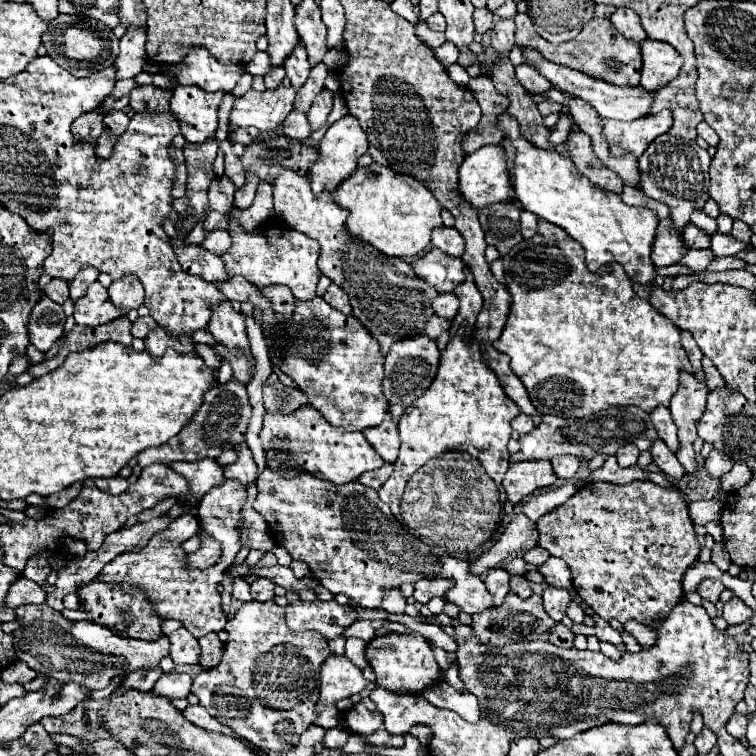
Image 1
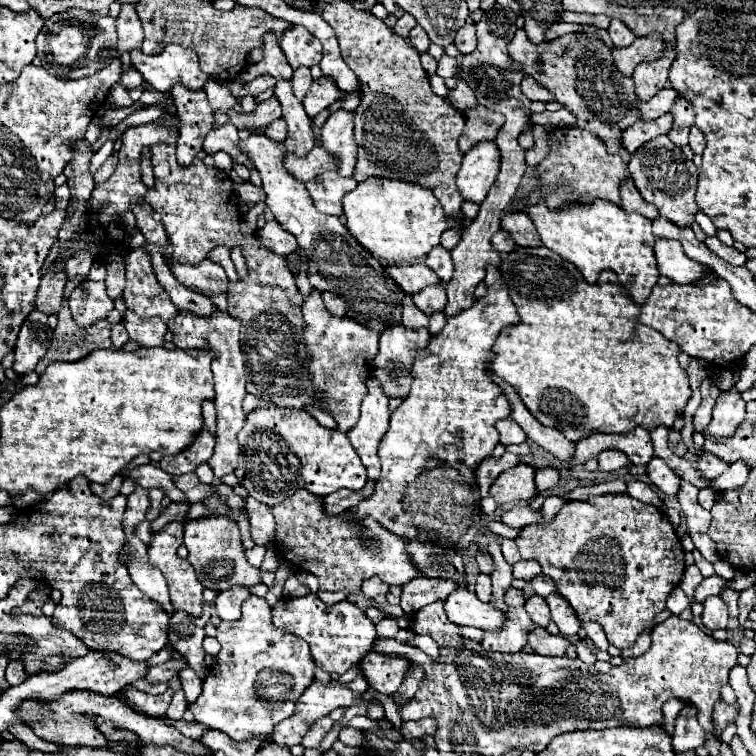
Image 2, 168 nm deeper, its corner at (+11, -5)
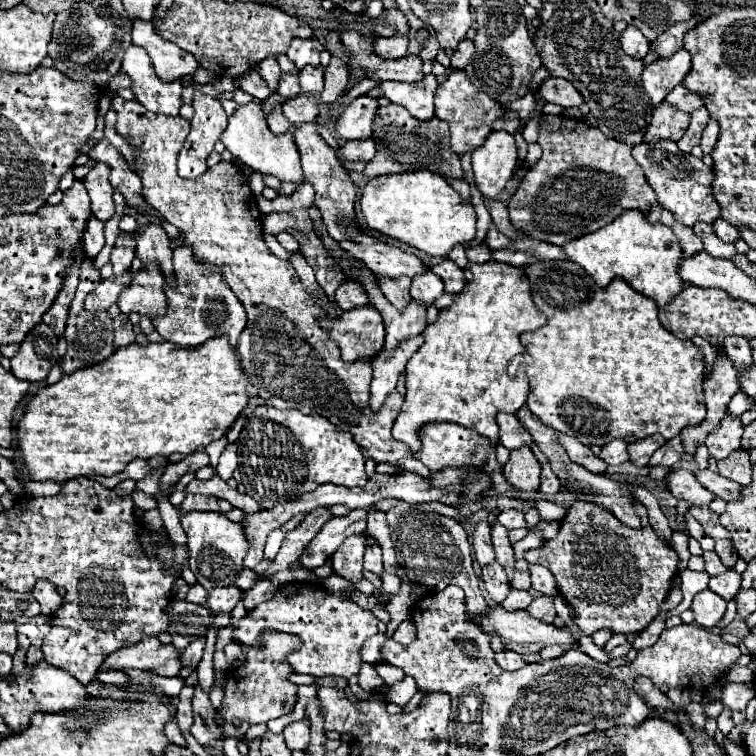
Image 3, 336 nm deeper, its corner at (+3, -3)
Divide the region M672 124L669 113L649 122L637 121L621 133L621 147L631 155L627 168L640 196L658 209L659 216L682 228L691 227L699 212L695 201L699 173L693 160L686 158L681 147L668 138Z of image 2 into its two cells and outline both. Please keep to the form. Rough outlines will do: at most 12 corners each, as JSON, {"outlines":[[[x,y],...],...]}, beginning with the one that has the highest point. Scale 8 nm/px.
{"outlines":[[[669,113],[637,121],[621,133],[621,147],[632,155],[672,129]],[[667,135],[627,164],[640,196],[682,228],[699,212],[699,173]]]}

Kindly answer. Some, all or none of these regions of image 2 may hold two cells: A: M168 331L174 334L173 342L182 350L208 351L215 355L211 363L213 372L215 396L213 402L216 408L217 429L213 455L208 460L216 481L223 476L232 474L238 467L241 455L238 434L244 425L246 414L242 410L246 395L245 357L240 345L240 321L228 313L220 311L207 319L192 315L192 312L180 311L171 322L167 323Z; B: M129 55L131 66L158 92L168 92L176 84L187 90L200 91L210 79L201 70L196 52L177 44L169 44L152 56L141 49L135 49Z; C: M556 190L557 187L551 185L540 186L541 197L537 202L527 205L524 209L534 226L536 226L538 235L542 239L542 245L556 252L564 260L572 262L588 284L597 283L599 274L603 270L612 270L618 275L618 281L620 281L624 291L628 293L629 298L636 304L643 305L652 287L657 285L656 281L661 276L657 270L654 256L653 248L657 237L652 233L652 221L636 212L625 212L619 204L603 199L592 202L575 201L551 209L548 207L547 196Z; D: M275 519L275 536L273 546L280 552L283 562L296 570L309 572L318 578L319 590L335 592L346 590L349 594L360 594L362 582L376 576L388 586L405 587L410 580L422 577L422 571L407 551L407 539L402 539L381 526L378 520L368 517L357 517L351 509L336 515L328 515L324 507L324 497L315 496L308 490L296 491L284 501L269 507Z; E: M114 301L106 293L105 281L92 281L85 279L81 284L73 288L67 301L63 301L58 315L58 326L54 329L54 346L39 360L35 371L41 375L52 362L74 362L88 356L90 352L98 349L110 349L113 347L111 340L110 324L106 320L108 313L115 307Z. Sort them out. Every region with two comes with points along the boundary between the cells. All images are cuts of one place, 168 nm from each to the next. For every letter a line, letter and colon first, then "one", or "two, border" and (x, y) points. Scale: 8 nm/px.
A: one
B: one
C: one
D: one
E: two, border (67, 301), (71, 318), (81, 327), (88, 327), (99, 319), (105, 319)

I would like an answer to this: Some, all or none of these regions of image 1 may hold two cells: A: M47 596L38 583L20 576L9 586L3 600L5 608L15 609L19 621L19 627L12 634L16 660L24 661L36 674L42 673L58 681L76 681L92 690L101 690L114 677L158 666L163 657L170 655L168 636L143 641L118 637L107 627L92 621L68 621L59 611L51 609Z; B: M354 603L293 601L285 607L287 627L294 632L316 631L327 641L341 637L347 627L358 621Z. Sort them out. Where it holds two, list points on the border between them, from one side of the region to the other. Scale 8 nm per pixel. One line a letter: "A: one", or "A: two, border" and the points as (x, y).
A: two, border (46, 603), (24, 603), (15, 609)
B: one

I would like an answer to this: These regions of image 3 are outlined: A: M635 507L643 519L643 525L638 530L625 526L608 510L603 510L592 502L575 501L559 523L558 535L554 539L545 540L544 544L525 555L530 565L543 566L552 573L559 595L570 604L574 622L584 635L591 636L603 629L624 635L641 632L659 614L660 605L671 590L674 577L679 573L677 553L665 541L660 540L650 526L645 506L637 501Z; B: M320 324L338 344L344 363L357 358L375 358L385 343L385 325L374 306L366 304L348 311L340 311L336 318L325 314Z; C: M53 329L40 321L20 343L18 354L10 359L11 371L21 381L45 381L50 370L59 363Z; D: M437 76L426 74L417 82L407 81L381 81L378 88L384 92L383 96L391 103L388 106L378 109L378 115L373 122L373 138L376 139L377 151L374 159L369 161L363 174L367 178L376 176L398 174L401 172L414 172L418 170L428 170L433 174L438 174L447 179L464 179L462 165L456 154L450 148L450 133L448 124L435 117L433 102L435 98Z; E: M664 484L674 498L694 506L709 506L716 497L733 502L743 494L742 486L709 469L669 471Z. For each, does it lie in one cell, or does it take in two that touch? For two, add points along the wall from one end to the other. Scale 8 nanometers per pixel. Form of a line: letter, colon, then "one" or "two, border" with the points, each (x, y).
A: one
B: one
C: one
D: two, border (391, 103), (401, 105), (417, 119), (429, 120), (434, 117)
E: two, border (694, 471), (694, 476), (717, 496)

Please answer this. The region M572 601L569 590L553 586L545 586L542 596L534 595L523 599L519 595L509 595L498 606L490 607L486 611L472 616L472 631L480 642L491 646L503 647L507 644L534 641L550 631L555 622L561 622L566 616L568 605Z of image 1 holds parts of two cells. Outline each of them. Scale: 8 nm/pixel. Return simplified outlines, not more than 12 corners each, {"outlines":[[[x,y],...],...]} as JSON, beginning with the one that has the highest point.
{"outlines":[[[545,586],[541,598],[547,615],[561,622],[569,590]],[[509,595],[472,616],[480,642],[534,641],[553,621],[534,595]]]}

